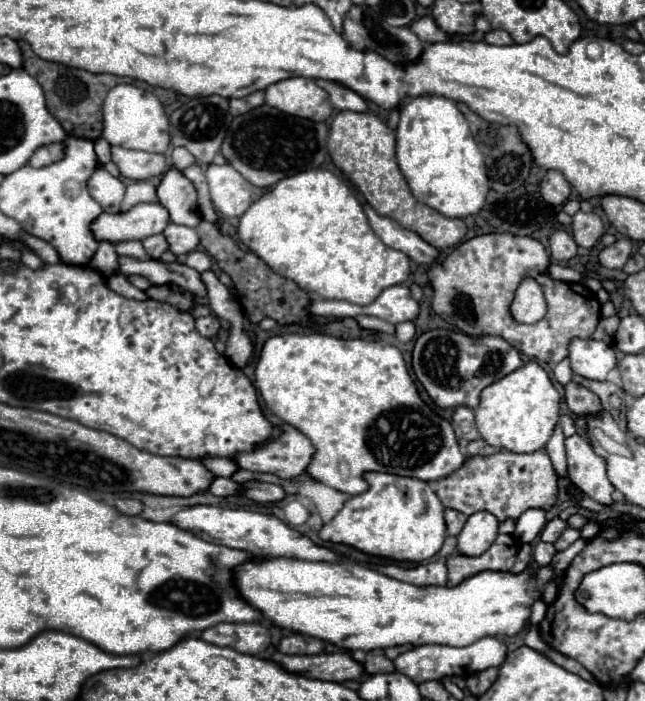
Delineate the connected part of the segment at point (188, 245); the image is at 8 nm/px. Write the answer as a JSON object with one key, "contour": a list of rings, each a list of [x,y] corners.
{"contour":[[[168,224],[164,230],[166,240],[170,242],[170,250],[178,254],[188,254],[198,248],[198,234],[194,228],[188,226],[178,226],[178,224]]]}

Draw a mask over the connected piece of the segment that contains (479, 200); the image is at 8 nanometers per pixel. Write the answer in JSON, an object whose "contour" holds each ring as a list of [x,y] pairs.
{"contour":[[[442,96],[408,100],[400,108],[396,158],[412,194],[426,206],[450,218],[466,218],[482,210],[490,190],[484,158],[454,100]]]}

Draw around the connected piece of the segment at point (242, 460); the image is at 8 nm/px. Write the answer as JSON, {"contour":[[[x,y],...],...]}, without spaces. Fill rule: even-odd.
{"contour":[[[278,422],[278,426],[282,428],[278,440],[272,440],[254,452],[238,454],[234,462],[244,470],[270,472],[284,480],[294,480],[306,472],[310,458],[316,454],[312,442],[290,424]]]}

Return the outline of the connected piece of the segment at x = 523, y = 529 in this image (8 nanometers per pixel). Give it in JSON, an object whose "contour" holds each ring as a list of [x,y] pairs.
{"contour":[[[534,508],[526,510],[516,522],[514,540],[518,544],[534,544],[536,538],[540,536],[544,524],[546,524],[546,512],[544,510],[534,510]]]}

